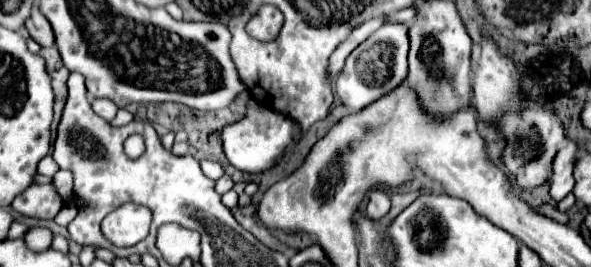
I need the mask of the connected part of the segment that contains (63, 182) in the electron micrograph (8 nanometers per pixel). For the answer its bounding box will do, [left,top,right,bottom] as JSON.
[52,171,72,203]

